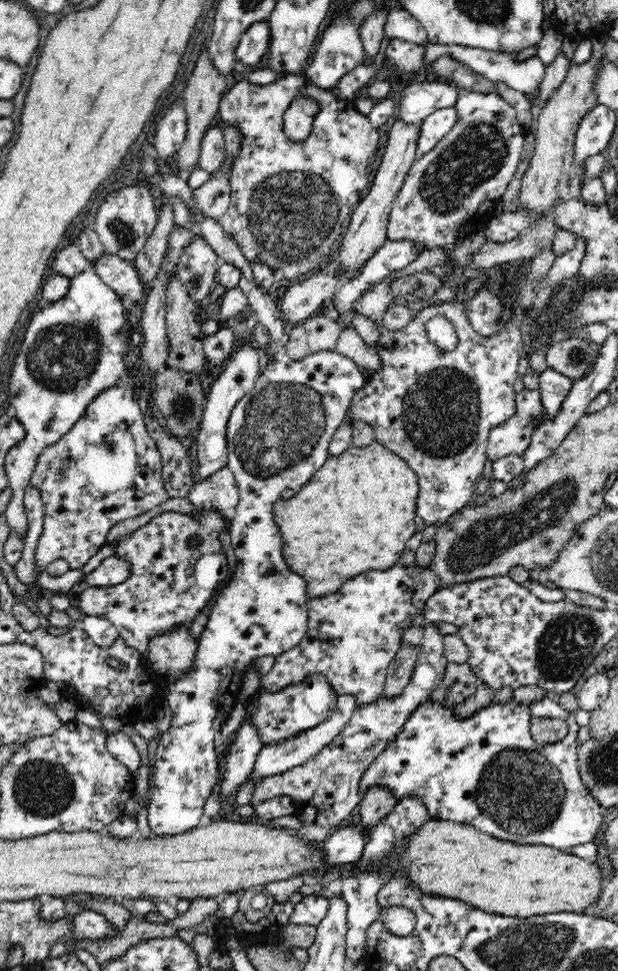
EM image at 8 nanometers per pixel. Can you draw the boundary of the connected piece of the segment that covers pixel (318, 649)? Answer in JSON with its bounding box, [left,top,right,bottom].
[254,562,439,707]

